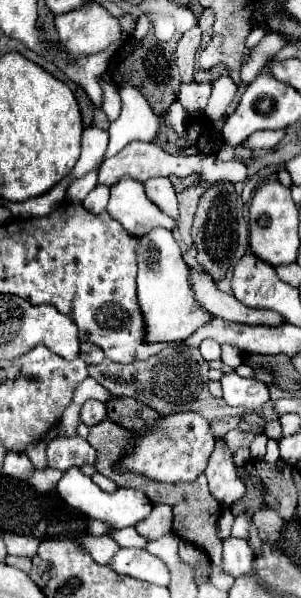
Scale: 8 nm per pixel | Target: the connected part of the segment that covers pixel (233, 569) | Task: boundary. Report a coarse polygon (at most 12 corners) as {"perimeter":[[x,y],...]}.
{"perimeter":[[245,540],[223,542],[221,572],[255,576],[255,554]]}

